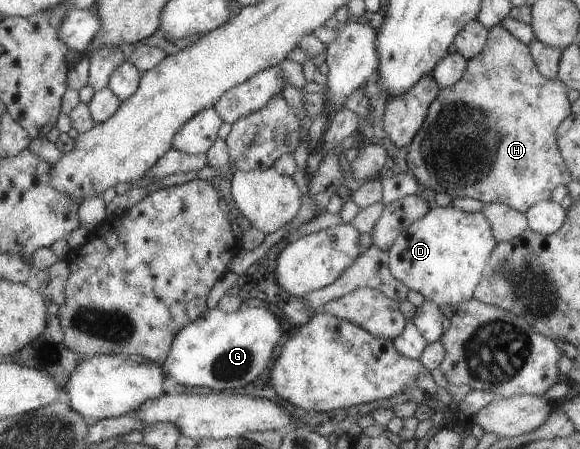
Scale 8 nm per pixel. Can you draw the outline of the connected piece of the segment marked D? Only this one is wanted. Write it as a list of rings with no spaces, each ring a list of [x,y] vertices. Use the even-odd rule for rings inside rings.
[[[434,205],[424,217],[394,238],[387,249],[387,264],[391,276],[408,290],[417,291],[438,307],[451,305],[455,308],[473,297],[495,243],[488,220],[480,212],[464,212],[452,205]]]

